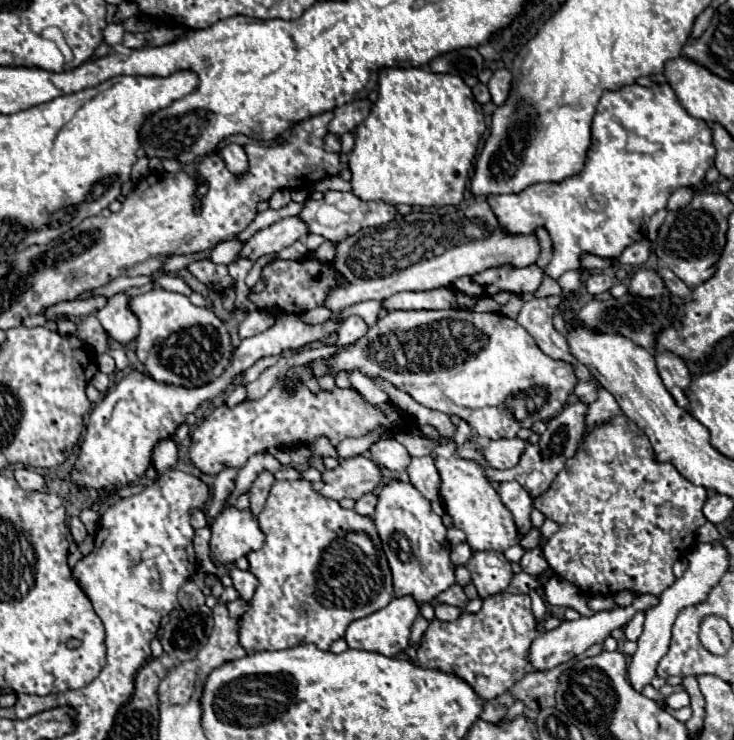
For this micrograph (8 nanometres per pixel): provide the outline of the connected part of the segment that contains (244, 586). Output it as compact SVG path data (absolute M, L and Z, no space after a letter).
M234 567L230 571L230 577L232 577L232 583L234 583L236 591L240 593L240 597L244 601L250 601L252 595L254 595L254 591L256 591L256 587L258 587L258 579L250 571L242 571L238 567Z

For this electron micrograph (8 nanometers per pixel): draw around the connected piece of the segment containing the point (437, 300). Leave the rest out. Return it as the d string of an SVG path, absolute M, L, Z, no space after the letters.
M434 289L422 293L398 293L390 299L384 299L384 309L450 309L458 307L456 297L448 289Z

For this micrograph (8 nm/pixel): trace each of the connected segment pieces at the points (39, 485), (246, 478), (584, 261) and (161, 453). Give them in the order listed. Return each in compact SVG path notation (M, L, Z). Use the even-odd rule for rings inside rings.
M16 467L14 469L14 477L18 481L18 485L26 491L42 491L46 487L46 481L42 475L38 475L36 471L32 469L26 469L26 467Z
M264 451L264 453L258 453L258 455L254 455L254 457L250 457L248 463L246 463L246 465L240 469L240 473L238 473L236 491L232 493L232 497L228 499L226 505L234 505L234 503L236 503L236 497L238 497L242 491L246 491L262 471L276 473L276 471L280 471L280 469L288 469L288 467L282 465L280 461L276 461L276 459L274 459L270 453L266 453L266 451Z
M584 253L584 255L580 257L580 265L582 265L582 269L586 269L586 271L592 271L592 269L604 271L604 269L608 269L608 267L612 265L612 261L610 261L610 259L602 259L602 257L598 257L598 255Z
M172 439L158 443L158 447L154 449L154 455L152 455L152 463L158 471L166 471L170 467L176 467L176 463L178 463L176 443Z

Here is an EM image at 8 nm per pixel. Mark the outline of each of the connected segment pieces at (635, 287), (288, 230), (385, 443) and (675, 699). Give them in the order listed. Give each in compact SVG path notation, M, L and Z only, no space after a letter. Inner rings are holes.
M642 267L630 281L630 293L634 295L660 297L664 291L666 291L666 283L658 271L650 271Z
M300 217L280 219L264 229L260 229L250 241L246 241L240 257L250 257L256 261L266 253L278 253L294 241L308 235L308 225Z
M386 437L382 441L376 441L370 447L370 459L380 465L386 467L390 471L404 471L410 465L410 453L406 451L404 445L400 445L394 437Z
M676 691L676 693L672 693L670 697L664 699L664 705L670 707L670 709L682 709L682 707L690 705L690 701L688 701L688 693L686 693L686 691Z

